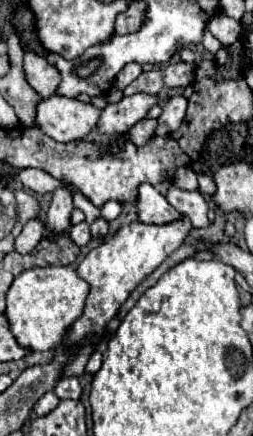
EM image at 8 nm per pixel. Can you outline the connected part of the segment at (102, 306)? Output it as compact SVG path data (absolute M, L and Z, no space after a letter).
M183 217L181 221L173 221L169 225L131 223L121 227L105 243L89 251L87 257L79 263L77 275L89 283L91 291L87 295L83 315L65 333L65 345L69 349L79 347L89 335L103 331L105 325L117 315L121 303L125 303L125 299L131 295L133 287L137 287L137 283L141 283L147 275L151 275L175 249L179 249L191 229L193 227L187 217Z

